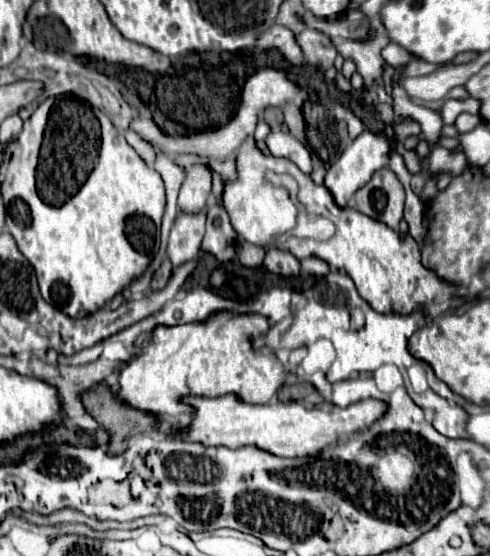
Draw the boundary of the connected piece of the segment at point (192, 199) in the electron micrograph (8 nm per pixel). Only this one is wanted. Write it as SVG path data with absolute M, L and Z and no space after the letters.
M197 163L189 167L179 193L179 209L185 213L201 211L211 193L211 181L213 181L213 173L207 163Z

